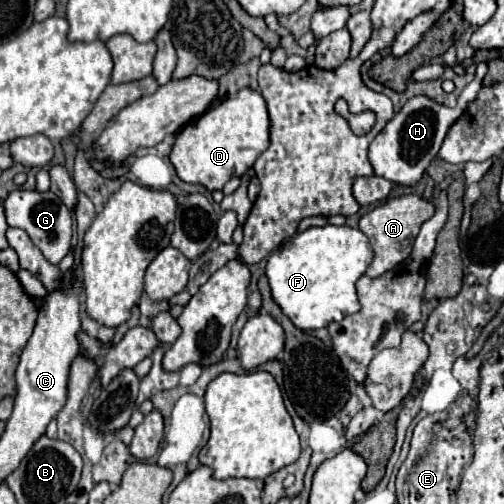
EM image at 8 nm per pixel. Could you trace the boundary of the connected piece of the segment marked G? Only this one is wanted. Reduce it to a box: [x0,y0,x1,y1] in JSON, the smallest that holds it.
[4,191,72,263]

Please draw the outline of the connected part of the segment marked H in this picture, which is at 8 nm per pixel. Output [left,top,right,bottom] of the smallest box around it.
[368,89,472,185]

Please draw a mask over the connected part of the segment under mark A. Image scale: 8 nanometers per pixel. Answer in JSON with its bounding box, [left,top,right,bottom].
[360,195,436,277]

